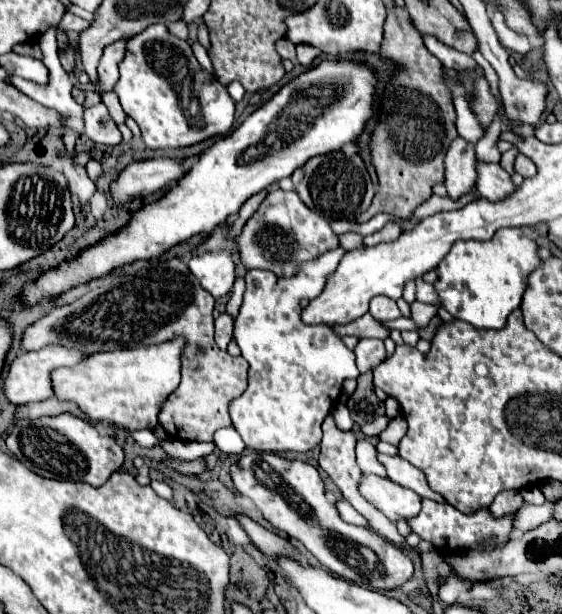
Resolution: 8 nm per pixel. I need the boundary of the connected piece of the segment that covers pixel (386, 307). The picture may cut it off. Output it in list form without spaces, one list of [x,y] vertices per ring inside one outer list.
[[[383,295],[371,299],[369,313],[371,313],[377,321],[391,321],[391,319],[401,317],[395,301],[393,301],[393,299],[387,299],[387,297],[383,297]]]

